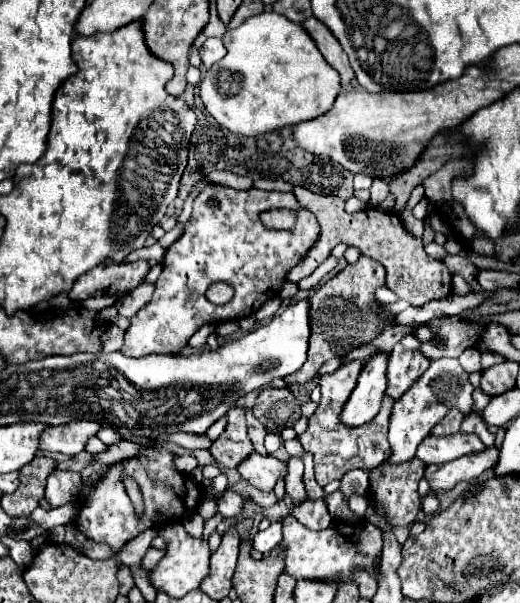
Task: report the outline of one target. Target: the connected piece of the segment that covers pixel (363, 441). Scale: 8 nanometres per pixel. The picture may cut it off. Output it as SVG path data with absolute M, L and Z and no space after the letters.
M348 361L332 375L320 377L322 399L318 403L318 409L308 419L308 429L298 437L302 447L314 455L314 471L316 471L316 481L320 487L326 487L334 479L342 479L342 475L350 469L366 469L368 471L368 469L378 467L380 463L384 463L390 457L387 432L394 404L392 398L385 396L380 411L372 419L372 423L365 423L358 429L344 427L338 419L338 413L342 411L352 389L356 387L356 379L358 379L360 371L364 369L364 365L366 365L366 361Z

